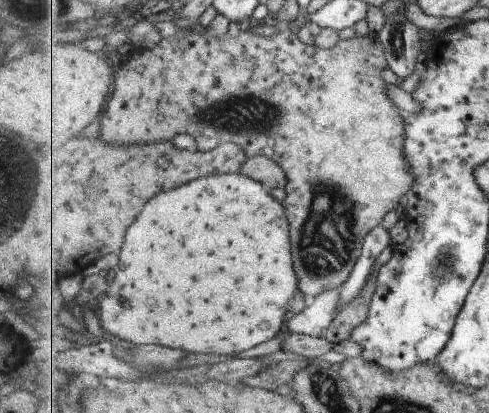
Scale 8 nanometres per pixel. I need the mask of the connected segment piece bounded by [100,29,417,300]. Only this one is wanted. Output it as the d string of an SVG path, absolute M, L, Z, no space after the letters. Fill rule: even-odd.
M281 29L273 36L263 36L254 32L239 31L235 36L224 33L220 38L199 33L186 36L171 36L158 40L154 46L141 45L125 56L117 71L115 92L103 111L101 138L109 144L151 144L151 142L171 141L177 134L189 134L198 150L210 151L219 148L221 144L237 144L243 148L248 158L257 154L273 156L287 175L287 200L283 202L289 208L289 216L293 216L293 248L297 256L297 272L301 272L301 290L306 300L317 298L323 292L341 289L351 276L354 266L360 256L363 256L363 245L367 234L381 225L385 216L395 210L401 202L401 196L407 195L414 188L417 178L411 174L409 162L405 160L405 116L389 98L387 88L389 83L383 78L388 61L385 56L385 46L379 36L369 34L364 38L343 39L335 47L326 49L305 44L299 41L297 34Z

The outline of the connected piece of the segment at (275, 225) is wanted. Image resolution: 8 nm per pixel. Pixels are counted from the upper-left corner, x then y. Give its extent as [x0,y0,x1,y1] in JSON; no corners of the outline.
[99,172,299,354]

